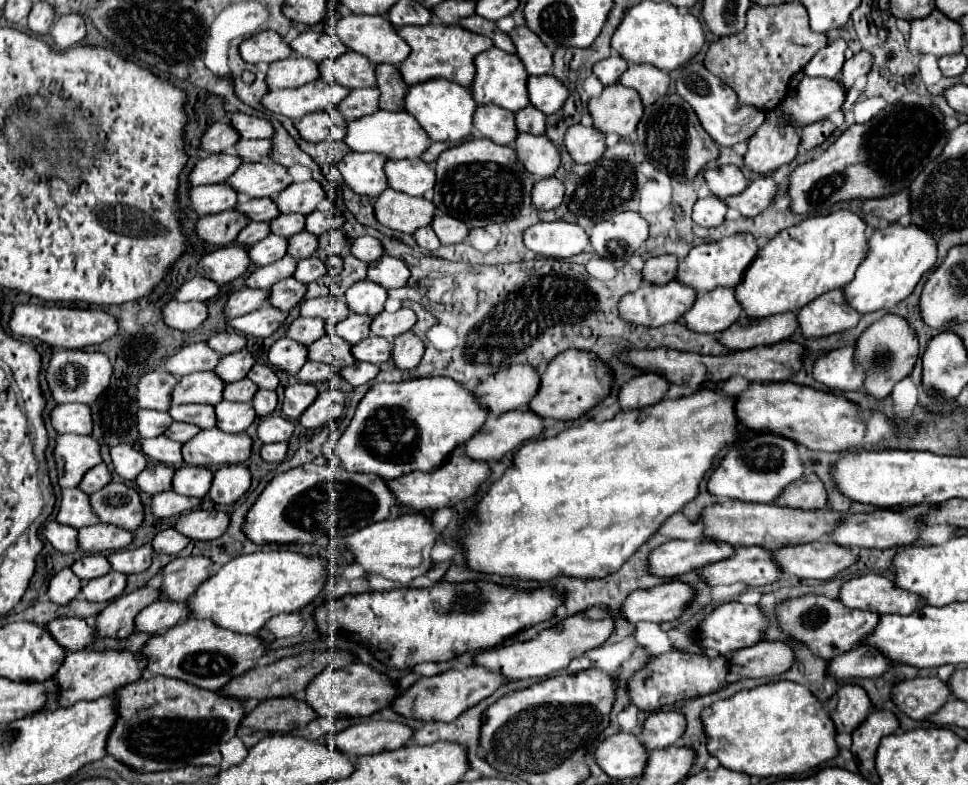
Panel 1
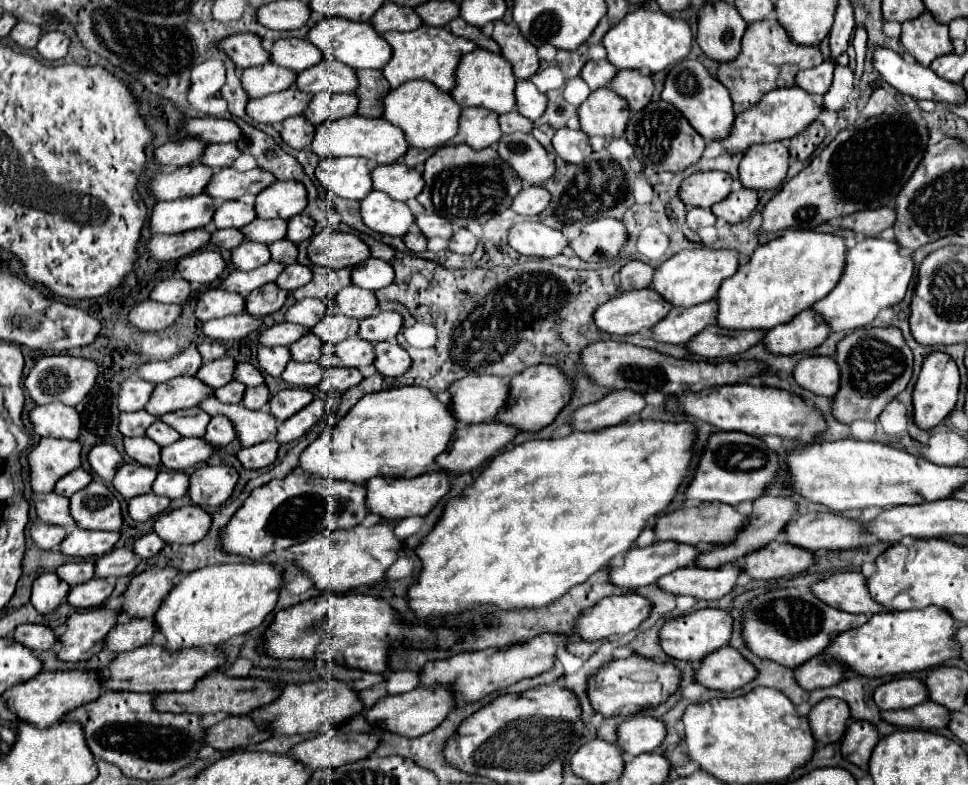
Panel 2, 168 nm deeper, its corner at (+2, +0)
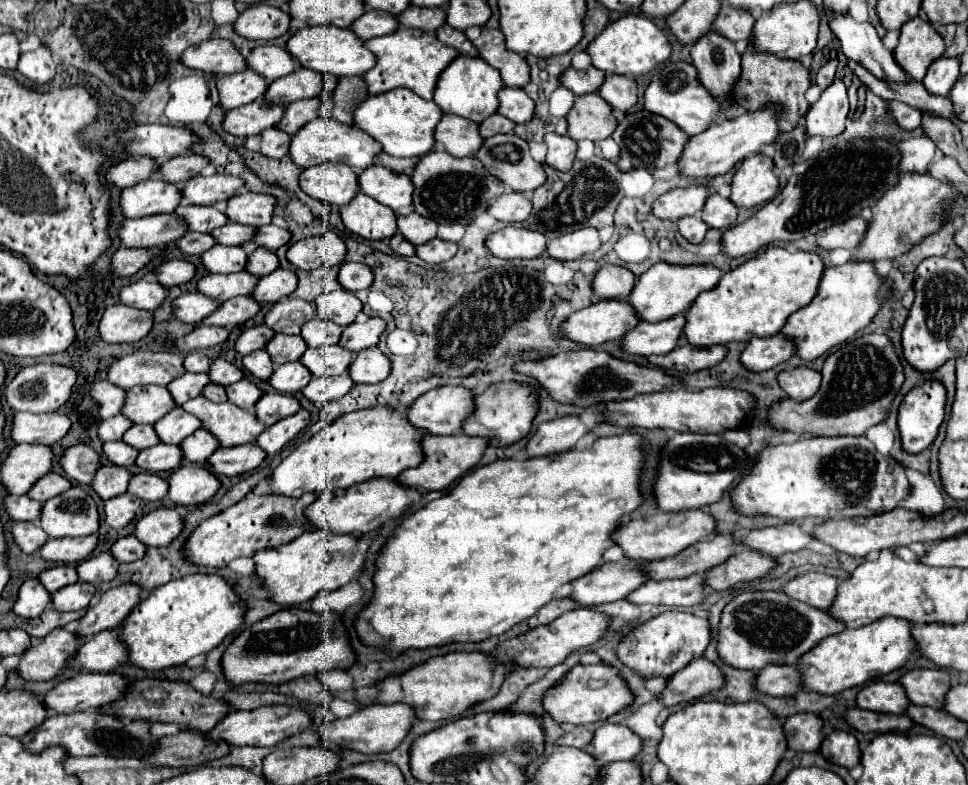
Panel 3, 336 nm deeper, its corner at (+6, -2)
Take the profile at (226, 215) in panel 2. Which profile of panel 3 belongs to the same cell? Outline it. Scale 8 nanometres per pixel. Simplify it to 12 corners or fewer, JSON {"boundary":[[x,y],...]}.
{"boundary":[[178,206],[190,232],[212,232],[228,216],[212,206]]}

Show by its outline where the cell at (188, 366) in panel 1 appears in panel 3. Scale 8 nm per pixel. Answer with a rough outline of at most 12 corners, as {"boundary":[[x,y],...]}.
{"boundary":[[134,352],[108,368],[124,390],[170,384],[184,374],[184,356]]}

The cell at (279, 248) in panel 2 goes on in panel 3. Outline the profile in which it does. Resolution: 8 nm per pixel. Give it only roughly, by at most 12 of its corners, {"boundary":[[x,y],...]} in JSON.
{"boundary":[[268,248],[248,256],[246,270],[266,276],[280,268],[278,256]]}

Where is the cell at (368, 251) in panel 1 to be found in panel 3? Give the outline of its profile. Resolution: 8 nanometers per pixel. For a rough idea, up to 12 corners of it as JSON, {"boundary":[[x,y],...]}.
{"boundary":[[336,232],[292,244],[296,268],[340,266],[348,250]]}

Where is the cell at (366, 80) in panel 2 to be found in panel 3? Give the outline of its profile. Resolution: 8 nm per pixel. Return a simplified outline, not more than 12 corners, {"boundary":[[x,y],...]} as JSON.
{"boundary":[[362,76],[340,78],[330,92],[330,118],[354,124],[354,110],[368,98]]}

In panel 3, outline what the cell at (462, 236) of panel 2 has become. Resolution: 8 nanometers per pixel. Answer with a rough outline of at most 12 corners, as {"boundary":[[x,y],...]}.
{"boundary":[[440,240],[416,246],[418,258],[430,264],[446,262],[458,244]]}

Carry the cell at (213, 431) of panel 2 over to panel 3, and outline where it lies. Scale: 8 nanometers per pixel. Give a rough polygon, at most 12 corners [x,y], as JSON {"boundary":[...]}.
{"boundary":[[200,428],[180,446],[188,462],[202,464],[220,442]]}

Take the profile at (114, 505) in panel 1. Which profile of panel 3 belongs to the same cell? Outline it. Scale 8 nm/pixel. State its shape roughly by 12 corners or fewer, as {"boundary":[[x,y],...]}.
{"boundary":[[72,486],[44,502],[50,538],[98,534],[98,502]]}

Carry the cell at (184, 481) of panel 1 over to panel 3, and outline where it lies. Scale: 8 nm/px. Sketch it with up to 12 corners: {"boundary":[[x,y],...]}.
{"boundary":[[140,472],[128,492],[146,502],[162,500],[168,482],[156,474]]}

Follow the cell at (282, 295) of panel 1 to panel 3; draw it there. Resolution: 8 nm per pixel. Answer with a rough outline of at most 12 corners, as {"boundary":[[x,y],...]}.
{"boundary":[[252,294],[226,300],[202,324],[244,326],[262,304]]}

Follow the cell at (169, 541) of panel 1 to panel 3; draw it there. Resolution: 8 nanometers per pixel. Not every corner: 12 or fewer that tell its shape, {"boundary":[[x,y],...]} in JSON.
{"boundary":[[126,536],[114,542],[112,554],[118,562],[136,562],[148,548]]}

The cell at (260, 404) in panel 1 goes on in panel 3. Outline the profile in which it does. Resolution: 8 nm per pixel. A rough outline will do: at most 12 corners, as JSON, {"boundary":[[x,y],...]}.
{"boundary":[[248,378],[226,386],[228,402],[254,410],[262,396]]}

